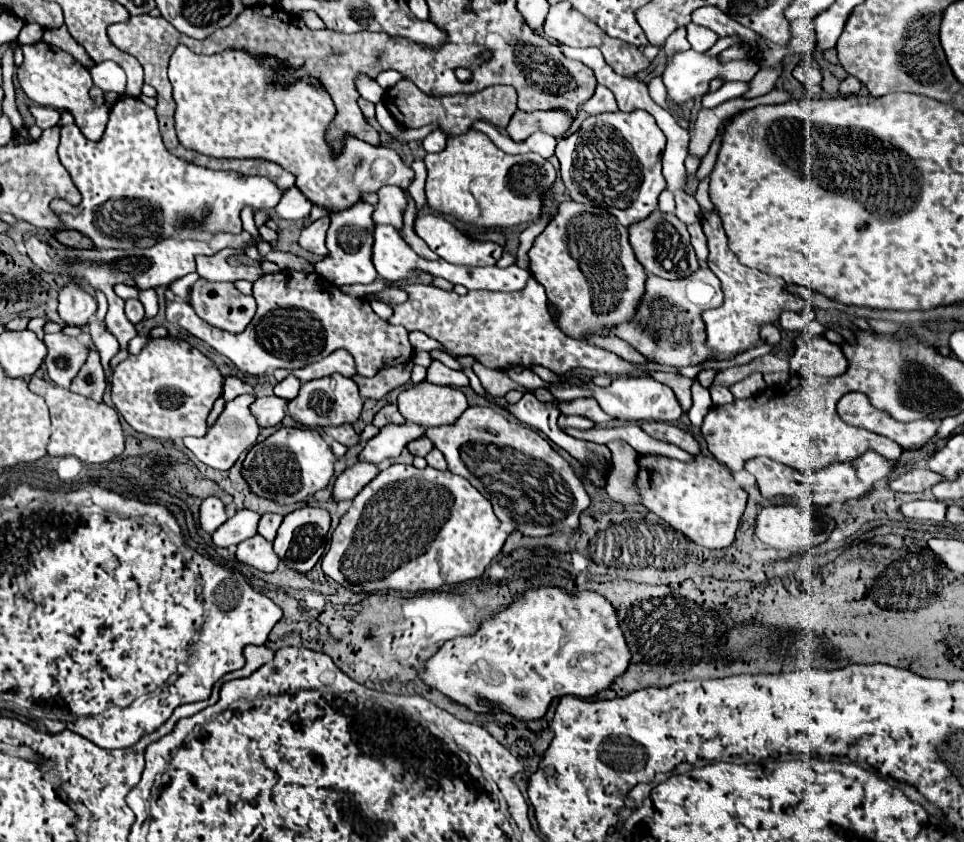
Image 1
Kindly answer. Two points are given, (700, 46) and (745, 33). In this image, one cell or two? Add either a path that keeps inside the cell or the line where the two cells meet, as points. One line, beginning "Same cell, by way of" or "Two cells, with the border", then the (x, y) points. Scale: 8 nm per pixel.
Two cells, with the border (692, 22), (698, 24), (699, 26), (704, 26), (705, 28), (712, 30), (713, 32), (716, 32), (717, 36), (720, 37)

